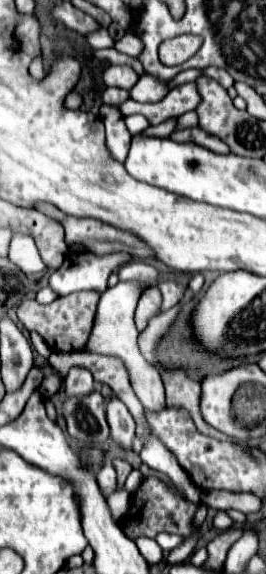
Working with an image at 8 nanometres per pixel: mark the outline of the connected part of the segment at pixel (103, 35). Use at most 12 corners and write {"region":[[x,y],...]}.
{"region":[[107,29],[93,33],[87,41],[93,49],[107,49],[115,39]]}

